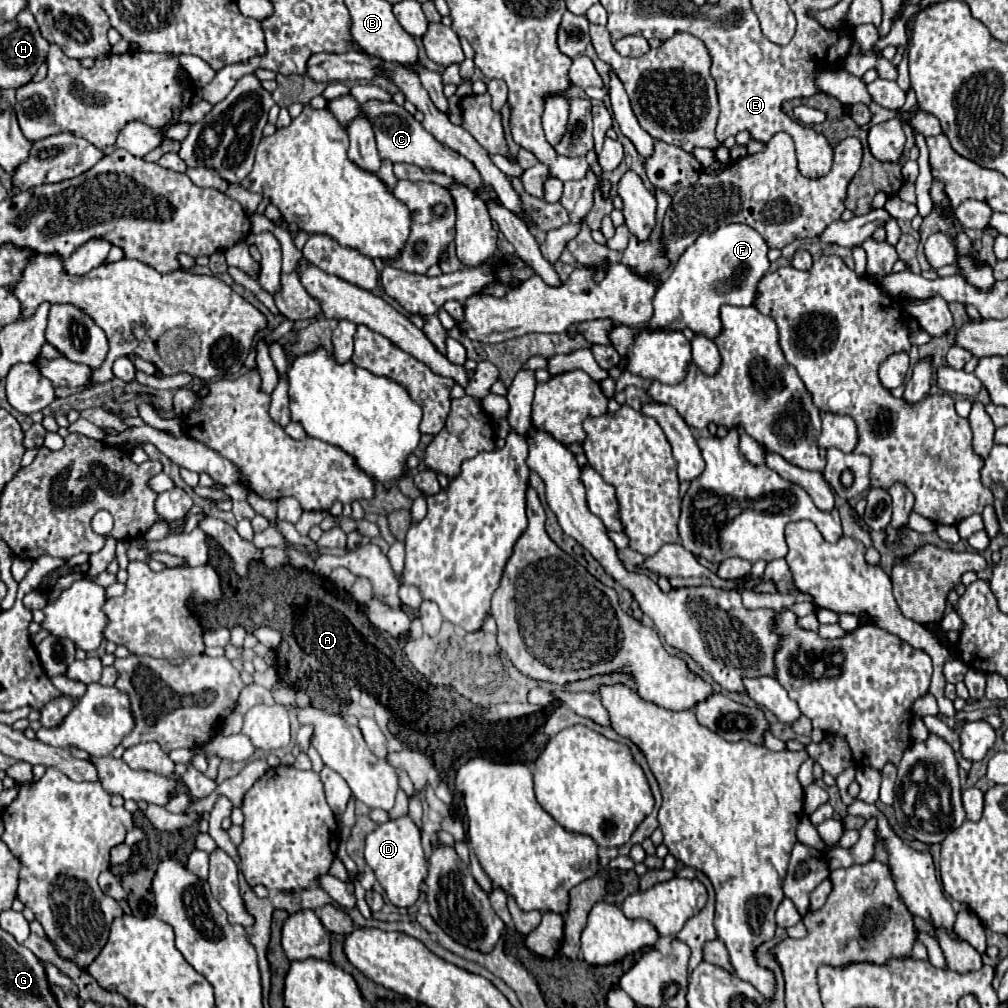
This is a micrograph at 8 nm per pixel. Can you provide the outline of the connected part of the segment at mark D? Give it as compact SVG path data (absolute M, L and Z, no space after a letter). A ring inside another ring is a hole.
M410 814L388 820L370 832L366 836L364 856L394 906L408 908L418 900L420 882L426 878L426 856L420 844L420 828L412 822Z

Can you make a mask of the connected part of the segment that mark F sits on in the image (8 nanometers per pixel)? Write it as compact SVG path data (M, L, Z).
M726 224L712 234L702 234L676 262L674 272L664 280L654 296L654 316L648 328L668 328L702 332L714 338L720 332L720 306L750 306L758 280L768 272L768 246L762 236L746 224Z

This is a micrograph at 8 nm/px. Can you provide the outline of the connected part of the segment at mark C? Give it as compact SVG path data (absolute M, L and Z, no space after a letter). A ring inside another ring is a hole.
M346 94L346 96L340 96L340 98L328 100L326 110L334 114L334 118L340 122L342 128L348 128L348 124L356 116L368 116L368 122L372 124L372 130L374 130L374 136L376 136L380 158L386 158L386 160L392 160L392 162L406 162L406 164L414 164L414 166L420 166L420 168L432 168L436 172L444 172L446 176L468 184L472 190L478 190L482 186L482 178L480 178L480 174L478 174L478 170L474 168L472 162L468 162L464 156L454 152L452 148L440 144L428 130L424 130L424 126L420 122L414 120L412 114L408 114L396 102L368 100L368 102L360 104L352 94Z

